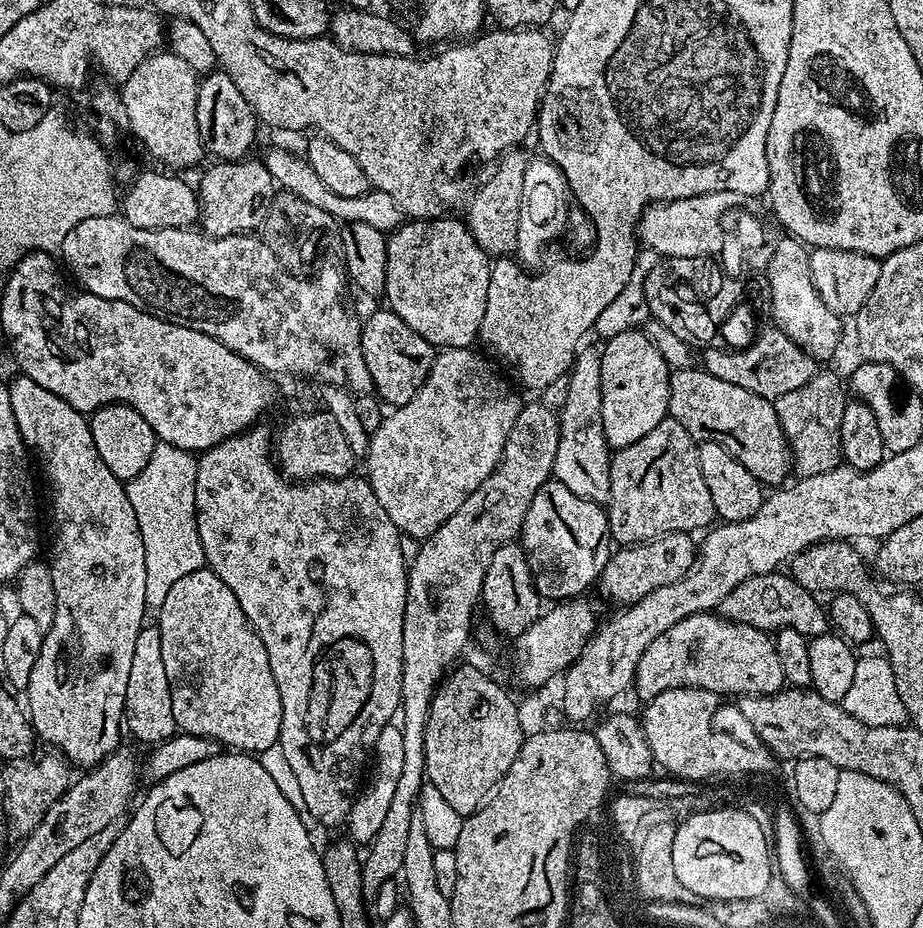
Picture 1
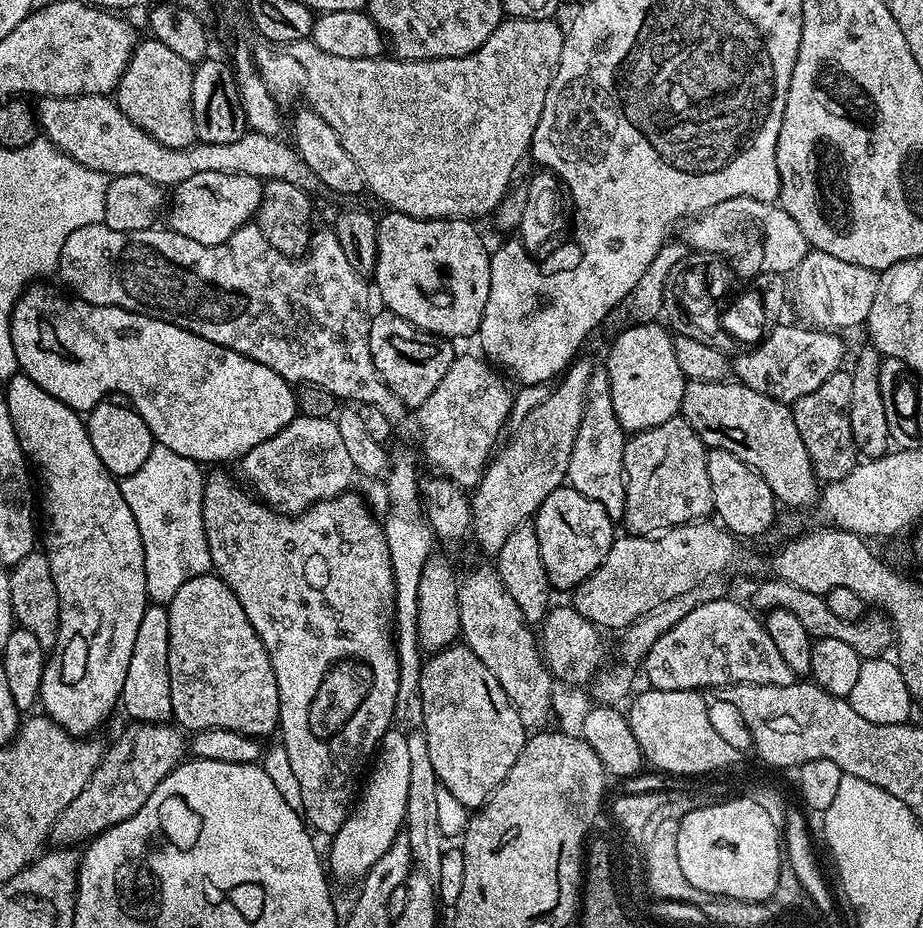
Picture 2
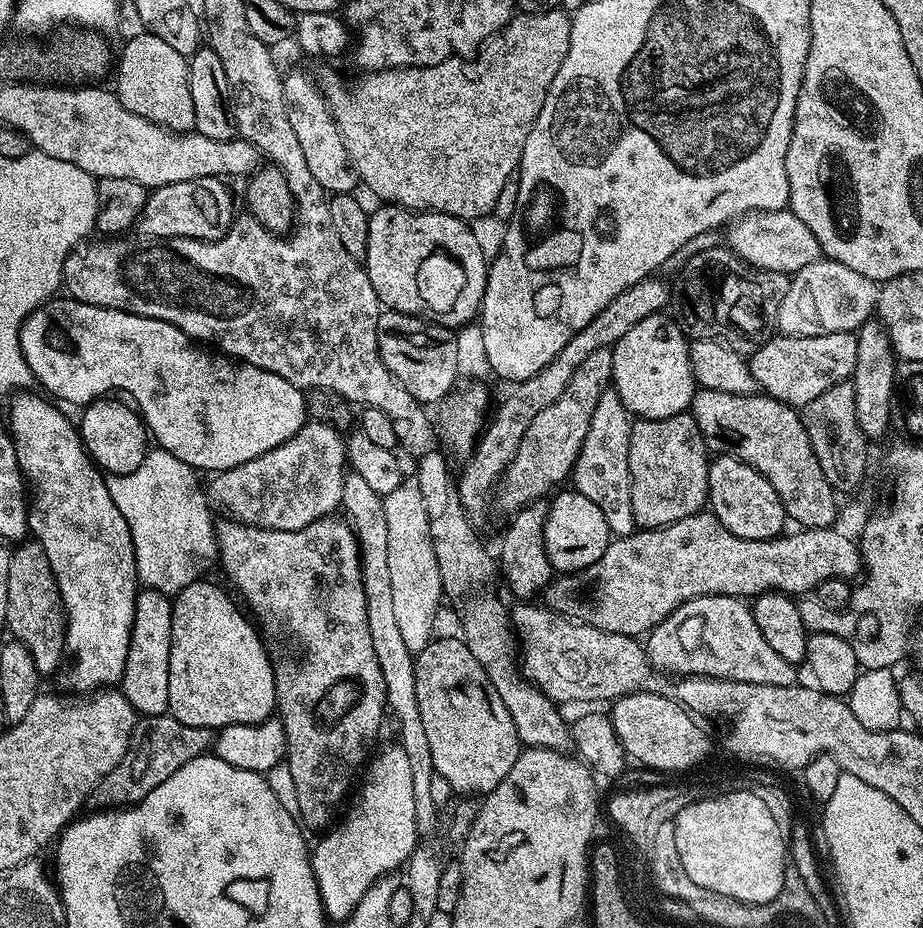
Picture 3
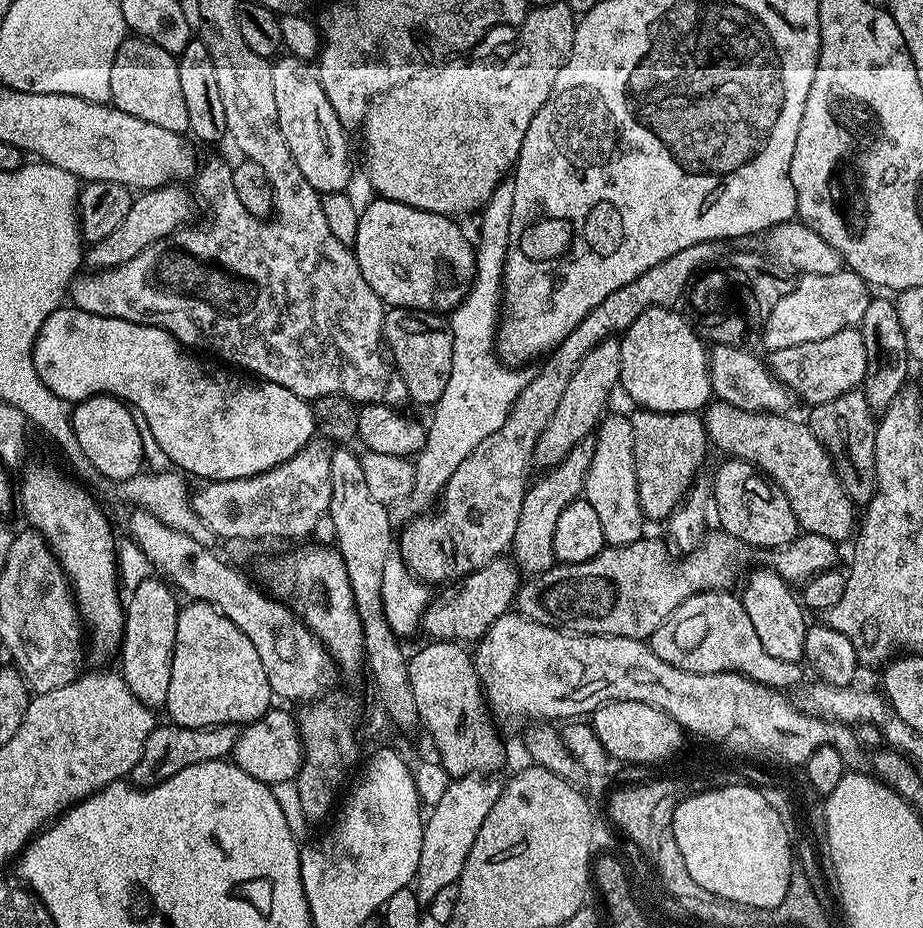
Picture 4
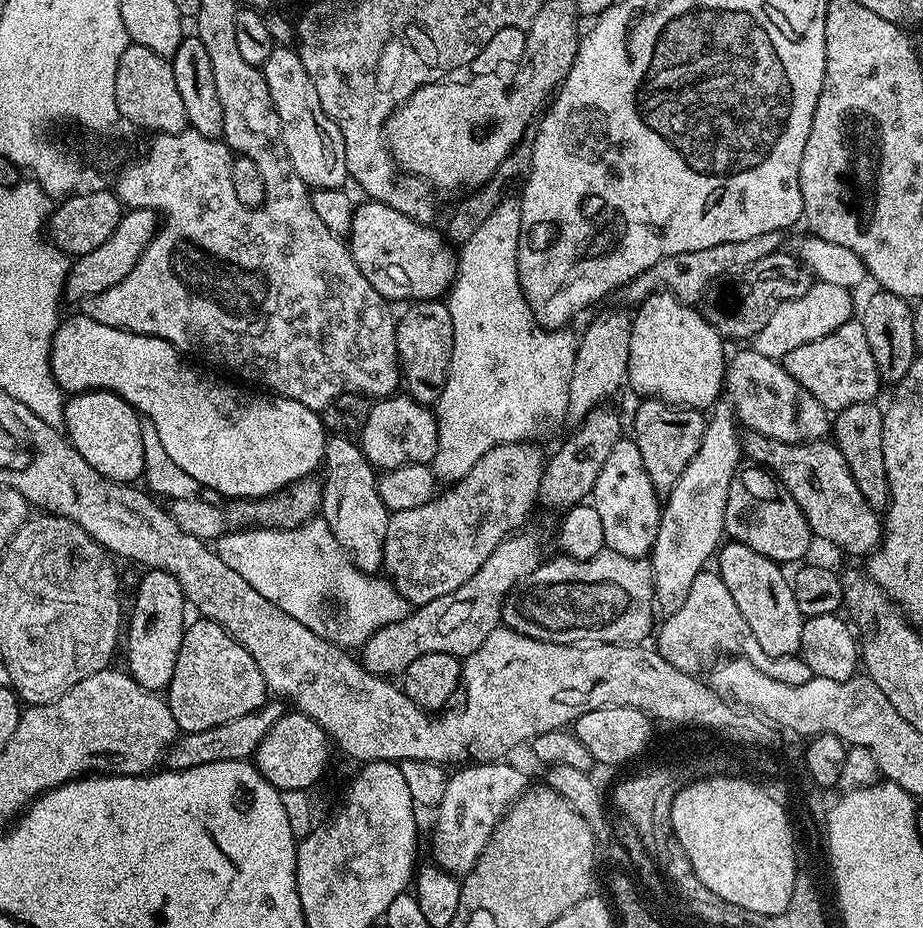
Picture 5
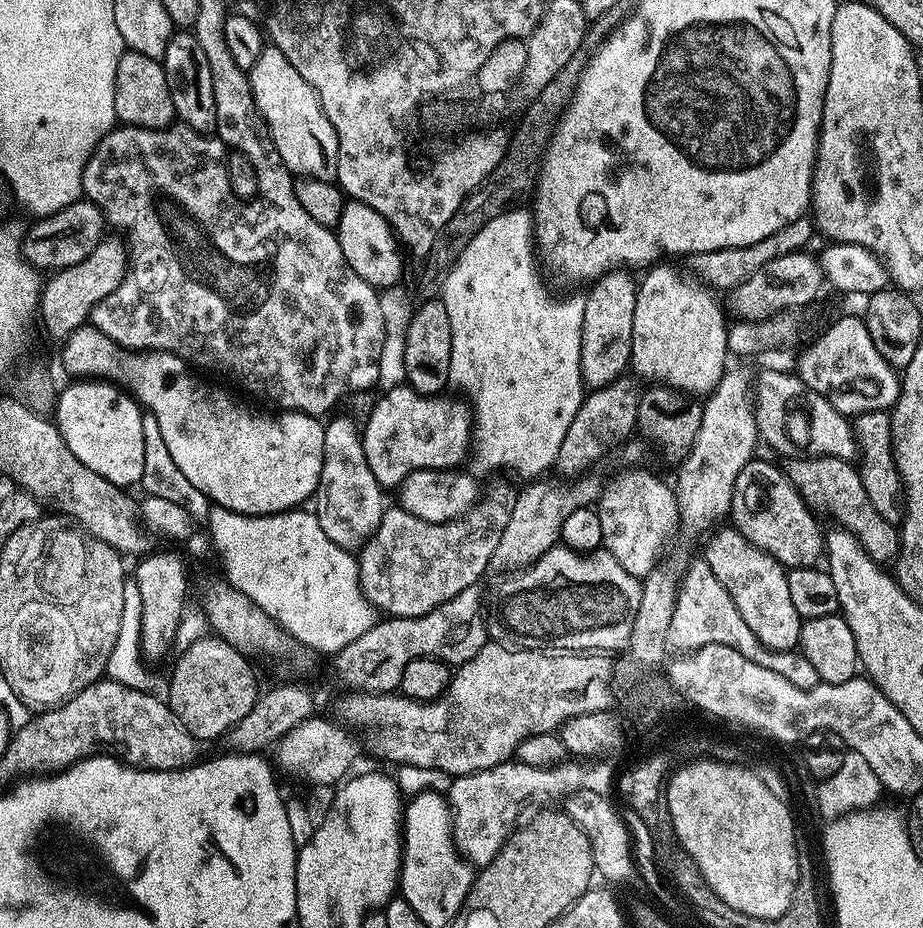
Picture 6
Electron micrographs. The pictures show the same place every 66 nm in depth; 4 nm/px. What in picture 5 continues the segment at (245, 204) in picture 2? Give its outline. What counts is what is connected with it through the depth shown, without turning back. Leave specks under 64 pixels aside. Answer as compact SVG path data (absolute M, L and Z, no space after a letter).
M134 208L125 211L121 215L118 226L114 226L114 234L110 234L110 238L106 238L102 246L97 246L95 250L90 250L90 254L77 256L71 261L68 281L64 284L64 296L80 302L85 296L96 296L102 290L122 283L130 274L130 270L134 270L136 261L156 235L157 227L156 209Z

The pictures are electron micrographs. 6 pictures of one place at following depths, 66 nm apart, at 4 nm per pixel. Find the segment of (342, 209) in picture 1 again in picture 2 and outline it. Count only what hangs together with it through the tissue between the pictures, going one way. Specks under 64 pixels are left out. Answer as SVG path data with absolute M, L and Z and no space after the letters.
M58 96L41 99L39 104L38 124L43 135L67 156L73 156L88 168L94 168L109 177L138 174L161 186L175 186L186 182L186 178L194 178L194 174L218 170L219 173L250 174L265 182L290 182L309 194L316 194L322 188L319 178L314 170L310 170L310 166L306 166L299 151L291 143L283 144L282 139L275 136L248 130L238 142L197 142L188 148L171 148L162 146L162 142L130 122L130 118L126 118L126 114L122 114L116 105L115 99L108 96Z

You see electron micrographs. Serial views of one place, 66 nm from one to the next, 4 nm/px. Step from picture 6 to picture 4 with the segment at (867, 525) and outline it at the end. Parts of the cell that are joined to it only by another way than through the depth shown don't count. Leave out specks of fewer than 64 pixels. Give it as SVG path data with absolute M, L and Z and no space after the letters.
M717 399L709 403L703 409L702 419L704 428L708 432L709 441L716 444L722 451L728 452L729 457L743 460L745 464L753 469L759 470L767 476L772 483L777 484L786 494L790 502L790 510L794 510L794 518L800 524L805 533L813 532L822 538L830 538L837 542L843 542L848 535L853 535L858 524L858 508L846 495L844 486L836 468L832 464L830 454L818 442L811 427L807 423L799 424L787 415L773 415L771 412L751 412L750 410L739 409L738 406L728 405L726 401Z

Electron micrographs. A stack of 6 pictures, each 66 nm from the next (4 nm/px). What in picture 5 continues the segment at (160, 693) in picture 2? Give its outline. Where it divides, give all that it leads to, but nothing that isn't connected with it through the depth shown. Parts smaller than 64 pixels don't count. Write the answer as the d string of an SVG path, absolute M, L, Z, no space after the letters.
M148 570L143 573L140 585L136 588L136 601L132 604L132 617L126 620L126 644L128 640L129 676L146 690L163 693L174 678L174 666L178 662L178 650L182 646L186 619L184 608L186 601L182 586L170 572Z

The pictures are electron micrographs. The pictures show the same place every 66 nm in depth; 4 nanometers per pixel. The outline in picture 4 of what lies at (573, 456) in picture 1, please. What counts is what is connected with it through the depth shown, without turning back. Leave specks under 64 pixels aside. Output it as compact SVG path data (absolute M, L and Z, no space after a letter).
M605 415L594 434L596 442L594 462L586 474L583 499L594 506L598 522L602 522L604 543L608 546L633 544L645 535L646 517L640 508L638 478L634 462L634 430L631 419L625 416Z

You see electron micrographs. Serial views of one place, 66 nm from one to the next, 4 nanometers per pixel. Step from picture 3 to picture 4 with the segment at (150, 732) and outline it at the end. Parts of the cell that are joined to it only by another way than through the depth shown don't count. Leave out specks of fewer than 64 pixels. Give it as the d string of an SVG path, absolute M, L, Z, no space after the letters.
M171 722L161 723L148 743L144 745L144 755L139 764L130 773L131 779L140 786L151 786L162 780L169 780L178 770L186 770L186 766L204 765L211 760L222 760L232 755L232 747L236 744L237 725L213 724L211 728L187 728Z

